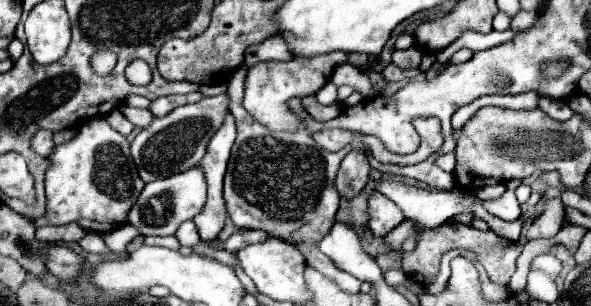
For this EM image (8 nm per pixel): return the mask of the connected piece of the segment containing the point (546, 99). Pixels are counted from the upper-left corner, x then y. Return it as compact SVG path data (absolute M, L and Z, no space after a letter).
M539 94L539 108L547 114L547 116L551 116L551 118L555 118L555 120L569 120L575 112L567 106L567 102L559 102L559 100L555 100L555 98L551 98L551 96L545 96L545 94Z

